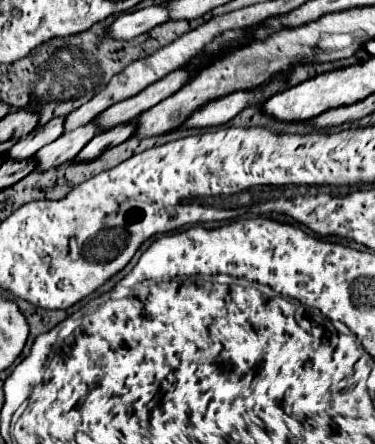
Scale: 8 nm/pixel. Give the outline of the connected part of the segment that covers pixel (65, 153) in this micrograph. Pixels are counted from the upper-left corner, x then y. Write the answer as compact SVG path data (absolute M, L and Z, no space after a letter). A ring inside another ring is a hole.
M86 123L84 127L78 127L78 131L70 131L66 135L60 135L54 143L48 143L38 153L32 155L32 159L38 159L36 171L48 171L52 167L58 167L70 159L98 133L98 127L94 123Z

